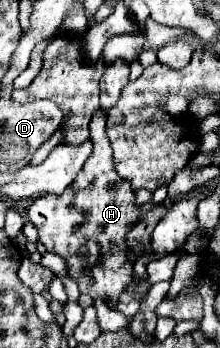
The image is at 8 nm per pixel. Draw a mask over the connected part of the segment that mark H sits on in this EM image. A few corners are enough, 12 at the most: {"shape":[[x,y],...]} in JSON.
{"shape":[[105,109],[95,149],[29,221],[79,291],[111,309],[133,281],[139,221],[113,167]]}

